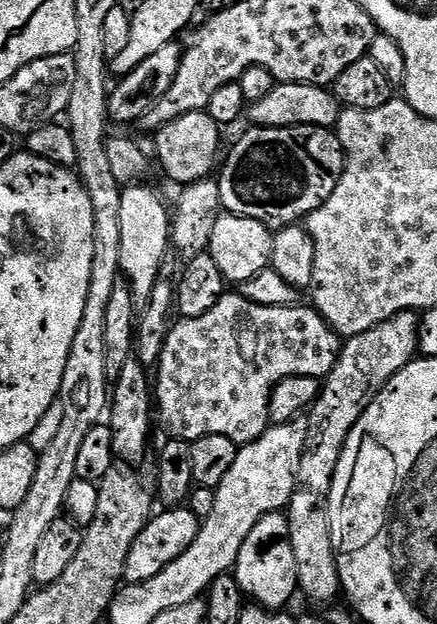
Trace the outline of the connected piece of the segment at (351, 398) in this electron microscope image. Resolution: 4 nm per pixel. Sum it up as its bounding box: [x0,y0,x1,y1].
[288,312,419,605]

